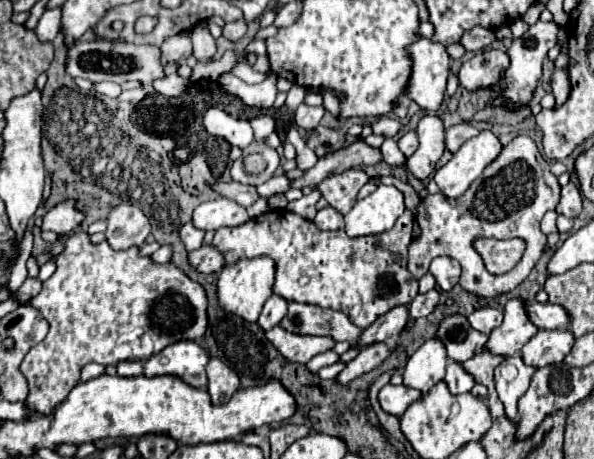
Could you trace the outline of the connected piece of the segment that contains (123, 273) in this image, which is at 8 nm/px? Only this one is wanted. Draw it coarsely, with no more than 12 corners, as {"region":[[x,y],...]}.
{"region":[[74,232],[20,366],[48,416],[98,362],[206,332],[206,292]]}

